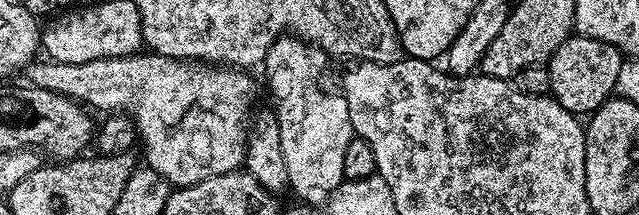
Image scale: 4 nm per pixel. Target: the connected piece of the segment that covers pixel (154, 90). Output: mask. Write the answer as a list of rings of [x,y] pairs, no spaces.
[[[143,51],[138,55],[127,57],[93,59],[92,62],[83,63],[65,63],[50,59],[39,59],[28,65],[25,70],[25,76],[31,80],[28,82],[30,82],[34,88],[48,89],[54,93],[59,93],[63,97],[69,97],[72,101],[86,103],[92,110],[107,109],[105,111],[118,111],[120,114],[129,116],[134,122],[134,128],[137,130],[138,136],[141,138],[141,145],[143,143],[144,147],[151,152],[151,158],[145,161],[146,168],[157,171],[157,175],[161,175],[165,178],[172,187],[196,185],[205,179],[209,179],[213,175],[234,173],[246,162],[247,139],[249,136],[249,125],[247,129],[247,112],[251,109],[251,96],[255,93],[254,87],[251,86],[251,77],[247,73],[250,72],[240,71],[235,67],[212,67],[207,63],[188,63],[183,59],[163,57],[159,53],[150,51]]]

